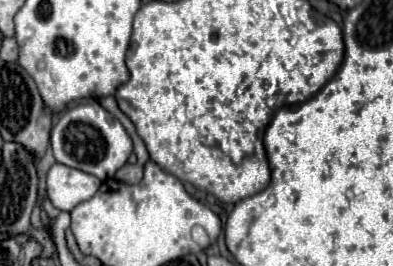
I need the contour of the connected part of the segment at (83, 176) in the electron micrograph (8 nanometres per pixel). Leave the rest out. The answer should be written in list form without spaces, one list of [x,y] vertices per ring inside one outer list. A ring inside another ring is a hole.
[[[60,163],[50,167],[46,183],[48,183],[46,185],[48,199],[60,211],[72,211],[82,201],[88,201],[90,197],[94,197],[94,193],[102,185],[98,177]]]

